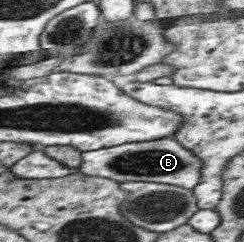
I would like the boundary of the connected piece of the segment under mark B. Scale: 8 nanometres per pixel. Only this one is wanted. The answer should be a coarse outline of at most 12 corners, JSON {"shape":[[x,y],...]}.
{"shape":[[174,137],[83,153],[84,175],[194,190],[203,160]]}

